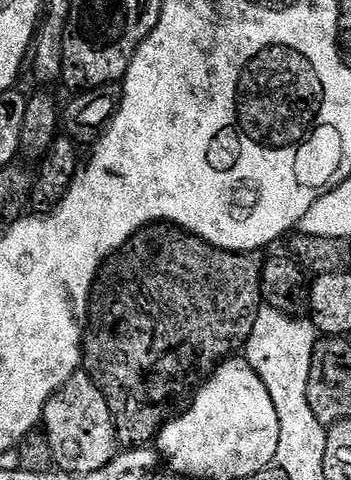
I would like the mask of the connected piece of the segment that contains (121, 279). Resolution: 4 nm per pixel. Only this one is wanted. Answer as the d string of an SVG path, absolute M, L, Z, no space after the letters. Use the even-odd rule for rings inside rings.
M141 232L141 233L135 234L135 236L132 237L126 243L126 245L123 246L123 248L121 248L120 250L117 250L116 253L113 254L112 257L109 258L108 261L105 262L104 265L100 267L100 273L97 274L96 281L93 282L92 289L90 291L90 297L92 297L92 299L90 299L88 302L88 322L86 318L86 325L83 327L83 330L82 330L83 369L86 371L88 377L92 379L93 384L99 388L101 396L103 396L105 400L107 400L108 407L110 408L110 412L112 413L112 422L114 425L116 425L116 441L117 443L119 443L121 447L124 447L124 448L140 448L140 447L143 447L145 444L151 443L153 439L155 439L157 435L159 435L159 432L164 426L165 422L169 421L170 414L167 414L167 413L169 413L169 411L171 411L174 406L174 403L171 402L170 400L166 400L166 402L162 402L162 400L160 400L160 402L156 402L156 406L154 406L154 402L138 402L140 398L144 400L144 394L138 394L138 390L146 390L146 368L162 368L162 356L202 356L202 358L200 358L200 364L202 364L202 366L204 366L206 370L208 370L212 374L215 374L216 367L221 365L221 363L223 363L225 359L227 359L229 355L231 355L228 353L230 353L231 350L235 348L236 341L238 341L239 343L241 339L243 339L245 335L248 334L249 327L251 326L253 321L253 317L262 302L262 295L260 293L260 271L262 269L262 262L261 262L261 259L259 260L256 259L259 257L257 257L255 253L249 252L247 254L233 254L231 252L223 252L215 248L208 248L208 249L205 249L206 252L205 254L203 254L203 252L199 250L199 248L201 249L199 245L196 245L197 247L187 246L186 243L179 242L179 240L176 238L163 238L163 236L160 234L148 234L148 233L152 233L152 232ZM194 292L198 292L198 294L200 294L200 298L198 298L198 300L194 300L194 298L192 298L192 294L194 294Z

